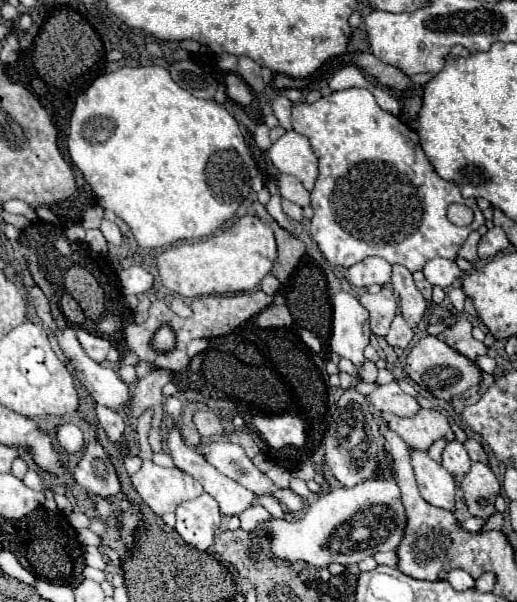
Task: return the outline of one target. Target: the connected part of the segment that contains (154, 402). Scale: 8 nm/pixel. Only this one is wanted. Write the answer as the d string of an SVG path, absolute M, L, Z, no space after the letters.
M155 369L147 377L139 379L139 383L133 389L133 397L131 397L131 403L129 403L131 417L139 417L147 407L155 409L155 421L153 421L151 433L159 433L161 415L163 415L163 401L165 401L161 389L169 381L171 381L171 371Z

